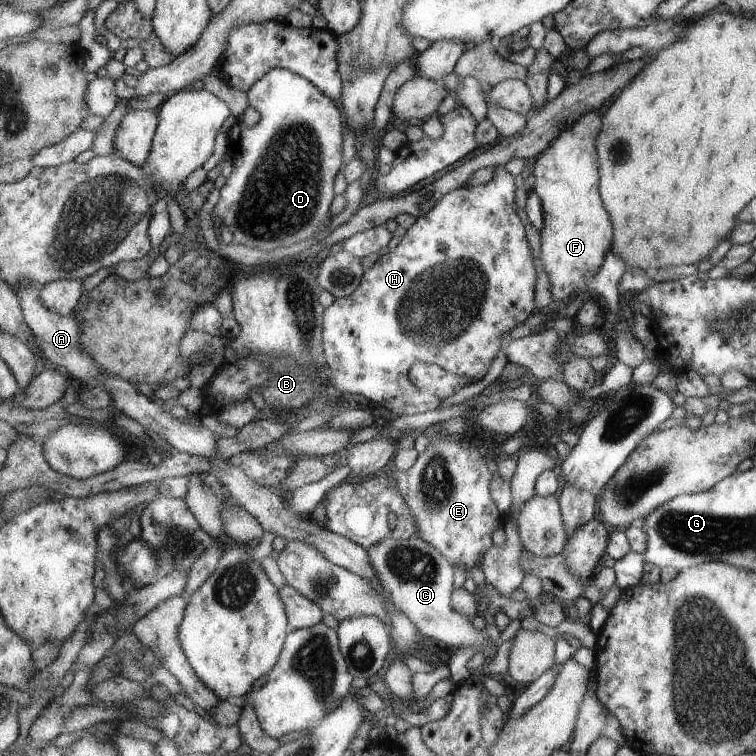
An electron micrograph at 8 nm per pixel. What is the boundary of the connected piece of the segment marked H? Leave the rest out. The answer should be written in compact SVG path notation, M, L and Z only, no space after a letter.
M498 167L495 176L484 185L476 187L461 187L452 190L443 197L443 200L434 206L425 216L410 226L400 243L387 254L378 258L374 265L367 269L361 286L352 295L336 299L324 310L324 353L328 360L333 382L340 388L342 394L359 394L368 401L377 402L390 410L393 416L407 416L411 414L423 414L427 410L439 408L441 402L431 402L431 394L425 394L425 400L419 400L419 390L413 384L410 370L417 361L423 361L432 365L442 366L448 371L461 375L466 380L466 385L477 383L491 368L493 358L505 345L503 337L515 330L517 326L525 324L529 316L537 310L535 304L535 282L537 282L537 270L533 262L533 252L527 240L527 232L523 226L523 220L517 214L516 191L520 183L517 176L513 176L507 168Z

